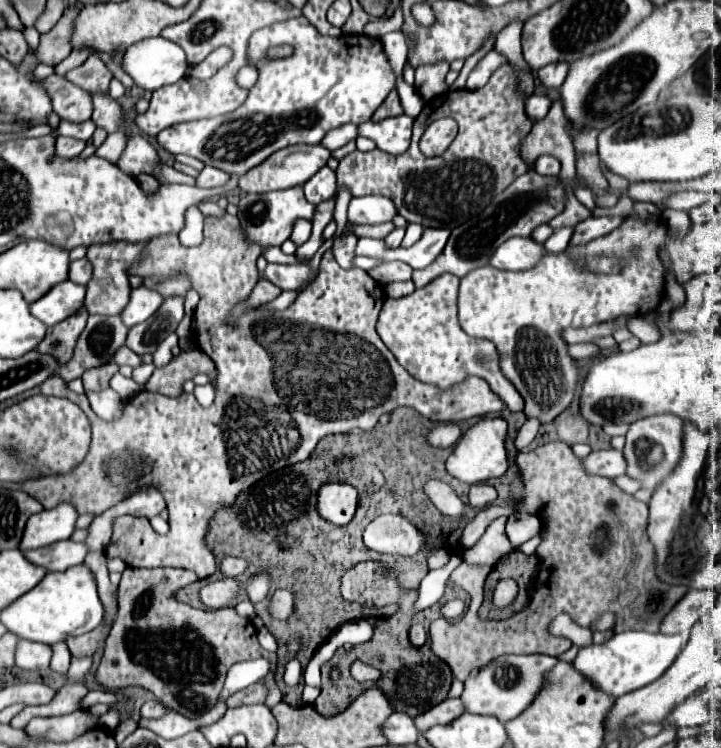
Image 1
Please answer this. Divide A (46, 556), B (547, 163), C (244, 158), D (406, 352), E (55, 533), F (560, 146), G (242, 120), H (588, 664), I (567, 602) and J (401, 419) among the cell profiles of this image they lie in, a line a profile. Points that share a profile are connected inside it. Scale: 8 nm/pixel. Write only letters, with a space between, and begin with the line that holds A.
A
B
C G
D
E
F
H
I
J

